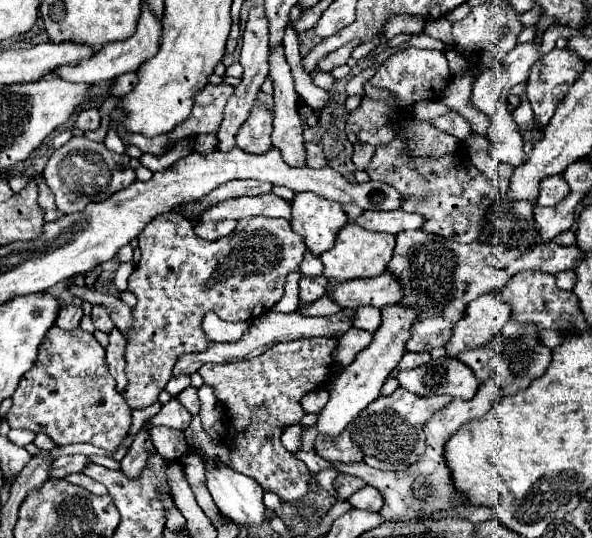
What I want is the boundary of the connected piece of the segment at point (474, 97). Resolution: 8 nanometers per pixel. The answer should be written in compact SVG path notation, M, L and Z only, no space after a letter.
M526 43L526 45L516 45L516 49L512 49L506 57L504 57L504 65L498 69L488 69L484 71L474 87L472 87L472 95L470 95L470 105L476 107L478 111L482 111L488 119L490 119L490 129L488 129L488 137L490 137L490 157L500 161L500 163L508 163L512 167L516 167L518 163L526 161L526 153L522 151L524 141L520 135L520 129L516 127L516 121L512 119L512 111L508 107L508 91L510 87L524 83L528 77L528 69L536 63L536 55L538 55L538 47L540 43Z

